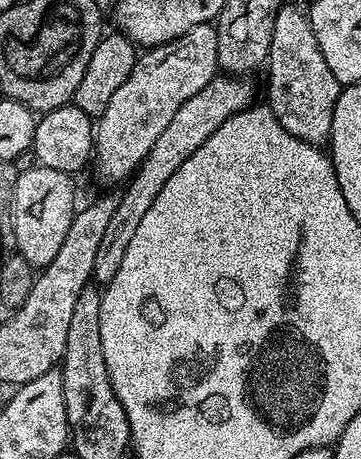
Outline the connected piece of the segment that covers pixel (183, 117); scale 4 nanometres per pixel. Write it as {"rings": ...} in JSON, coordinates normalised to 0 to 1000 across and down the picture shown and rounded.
{"rings":[[[620,159],[604,161],[540,211],[518,211],[507,229],[496,229],[496,240],[485,244],[485,255],[463,270],[463,281],[452,281],[440,307],[418,316],[418,333],[380,366],[374,379],[355,392],[352,405],[332,418],[330,447],[319,453],[319,464],[307,471],[307,481],[296,488],[296,499],[285,508],[285,527],[274,534],[274,551],[263,558],[263,586],[258,608],[271,619],[288,621],[319,603],[330,590],[330,577],[341,569],[341,551],[352,551],[352,534],[363,534],[363,514],[374,510],[374,497],[385,481],[396,481],[396,471],[407,466],[407,455],[418,455],[418,438],[440,429],[440,412],[474,394],[474,377],[629,264],[629,255],[651,255],[651,246],[681,242],[687,233],[704,231],[701,190],[693,174],[679,168],[648,168]]]}

